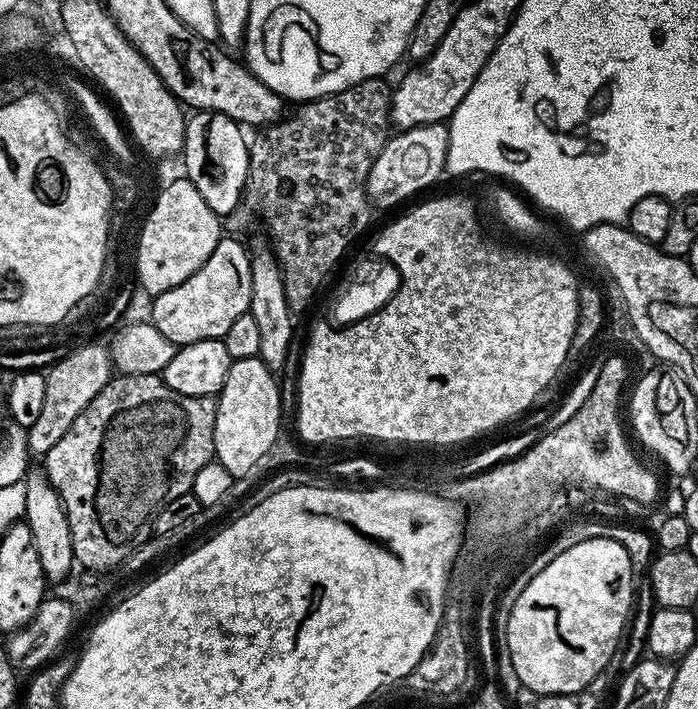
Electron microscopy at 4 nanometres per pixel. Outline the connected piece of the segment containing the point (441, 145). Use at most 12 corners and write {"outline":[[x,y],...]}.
{"outline":[[447,123],[389,135],[368,198],[392,208],[445,175]]}

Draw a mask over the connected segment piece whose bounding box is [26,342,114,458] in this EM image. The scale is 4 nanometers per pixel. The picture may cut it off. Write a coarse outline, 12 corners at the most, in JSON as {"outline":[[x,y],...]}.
{"outline":[[93,342],[47,369],[46,399],[26,430],[43,458],[113,375]]}

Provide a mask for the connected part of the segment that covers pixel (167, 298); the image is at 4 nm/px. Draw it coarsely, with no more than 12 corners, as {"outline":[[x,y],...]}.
{"outline":[[222,238],[150,322],[178,346],[219,340],[252,307],[252,258]]}

